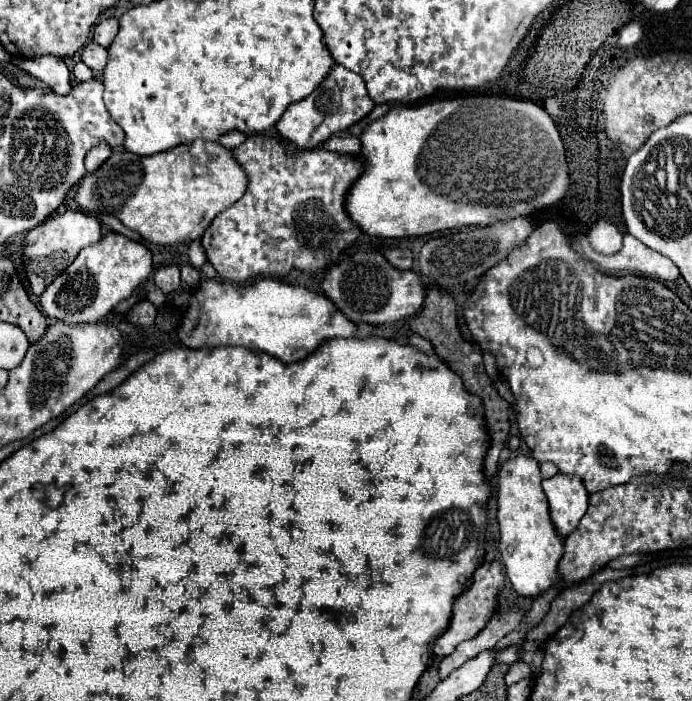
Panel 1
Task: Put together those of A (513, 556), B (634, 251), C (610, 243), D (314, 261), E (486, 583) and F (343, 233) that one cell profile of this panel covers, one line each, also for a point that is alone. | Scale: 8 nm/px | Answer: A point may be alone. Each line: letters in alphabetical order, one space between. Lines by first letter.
A
B
C
D F
E

